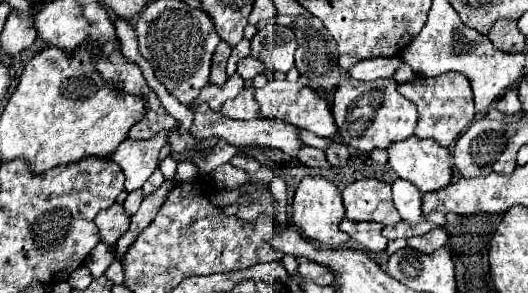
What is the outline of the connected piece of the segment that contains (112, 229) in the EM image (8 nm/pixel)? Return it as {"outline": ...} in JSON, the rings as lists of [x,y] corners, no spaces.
{"outline":[[[113,203],[109,209],[99,211],[97,217],[95,217],[95,225],[99,229],[101,241],[111,245],[111,247],[119,241],[119,237],[125,235],[125,231],[129,229],[129,223],[131,223],[129,215],[117,203]]]}

